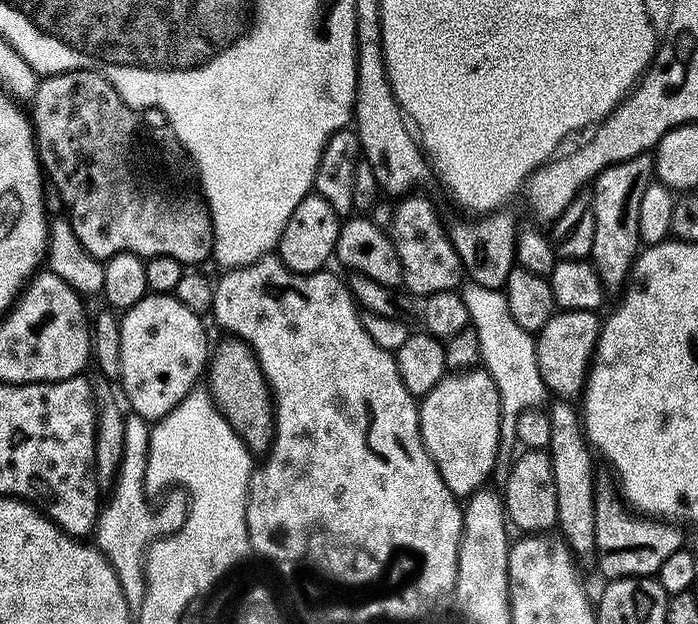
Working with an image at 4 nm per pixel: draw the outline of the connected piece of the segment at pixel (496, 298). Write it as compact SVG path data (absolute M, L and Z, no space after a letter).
M468 282L463 285L462 295L468 311L468 323L478 334L483 371L490 374L500 399L501 441L505 445L515 445L519 416L531 408L543 409L550 396L538 366L536 336L522 330L522 326L514 322L514 314L510 314L508 297L501 289Z

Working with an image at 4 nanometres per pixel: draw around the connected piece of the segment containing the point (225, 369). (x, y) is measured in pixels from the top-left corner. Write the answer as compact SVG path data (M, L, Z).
M224 339L228 340L211 349L206 365L206 391L216 403L216 409L226 418L226 422L230 422L230 426L240 435L248 451L253 454L267 453L272 446L272 438L276 435L272 391L268 389L268 383L252 348L243 340Z

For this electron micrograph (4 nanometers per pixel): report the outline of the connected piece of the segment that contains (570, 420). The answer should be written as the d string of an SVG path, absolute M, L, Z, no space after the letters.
M556 398L547 405L550 422L550 442L547 453L551 458L554 475L554 490L557 495L557 529L561 539L575 557L591 557L595 553L594 518L596 517L595 485L592 470L594 456L584 437L581 413L571 399Z

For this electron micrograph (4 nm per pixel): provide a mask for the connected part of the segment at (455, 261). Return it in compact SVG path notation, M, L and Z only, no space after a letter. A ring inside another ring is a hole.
M408 194L403 198L395 201L392 210L392 227L390 235L394 242L394 250L398 250L398 262L402 262L402 284L405 289L413 297L423 298L430 294L438 294L439 292L455 292L465 283L466 273L464 271L464 263L458 258L456 248L452 245L452 237L449 229L444 228L444 224L440 221L440 216L436 213L436 208L424 196L416 196L417 194Z

